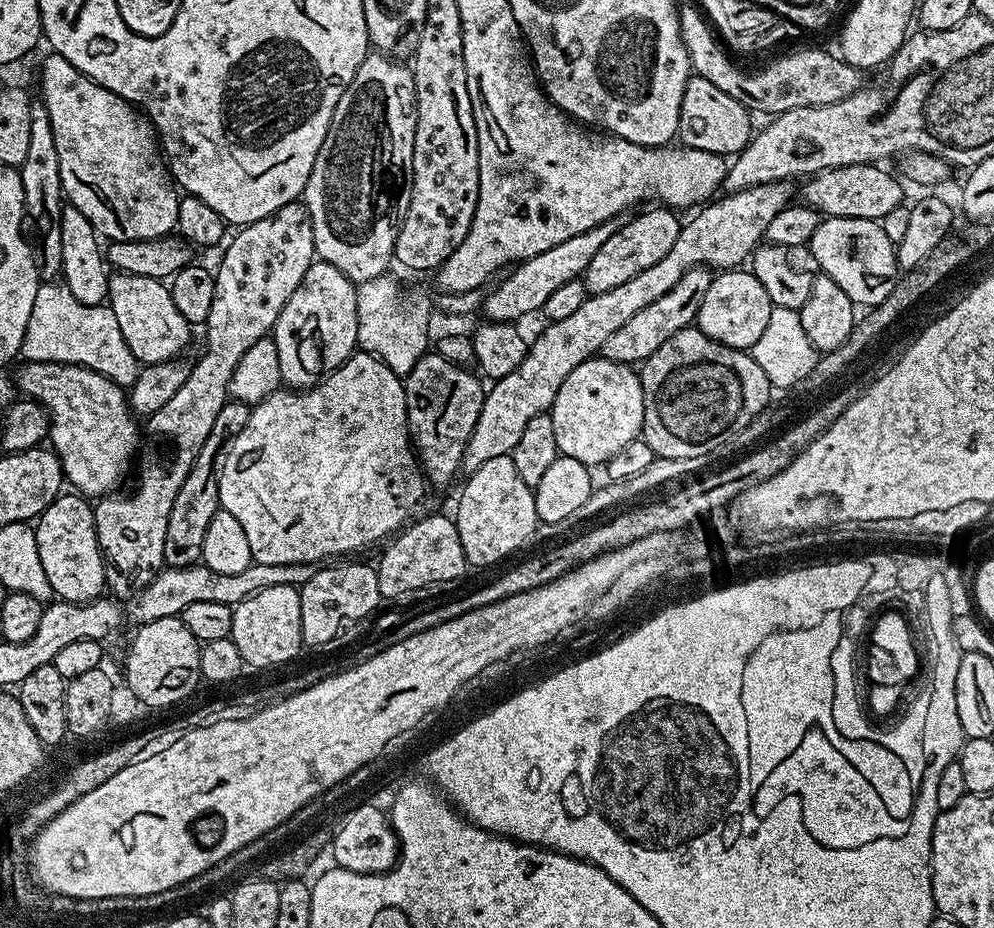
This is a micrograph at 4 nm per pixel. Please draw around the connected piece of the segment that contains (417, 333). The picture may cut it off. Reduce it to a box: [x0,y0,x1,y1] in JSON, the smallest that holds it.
[357,274,432,378]

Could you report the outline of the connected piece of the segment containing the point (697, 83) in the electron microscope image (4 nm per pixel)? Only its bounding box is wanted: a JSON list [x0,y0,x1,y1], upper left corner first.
[678,74,753,158]

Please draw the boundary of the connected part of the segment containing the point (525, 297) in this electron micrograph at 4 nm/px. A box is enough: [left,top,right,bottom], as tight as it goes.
[482,216,621,324]

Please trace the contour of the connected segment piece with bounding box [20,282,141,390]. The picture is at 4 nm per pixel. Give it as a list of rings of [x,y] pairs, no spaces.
[[[63,282],[41,283],[38,294],[34,294],[34,310],[30,310],[30,322],[26,322],[20,356],[32,362],[77,364],[101,372],[125,390],[131,389],[141,370],[134,354],[130,354],[130,346],[126,346],[126,338],[122,338],[112,309],[103,303],[83,305]]]

